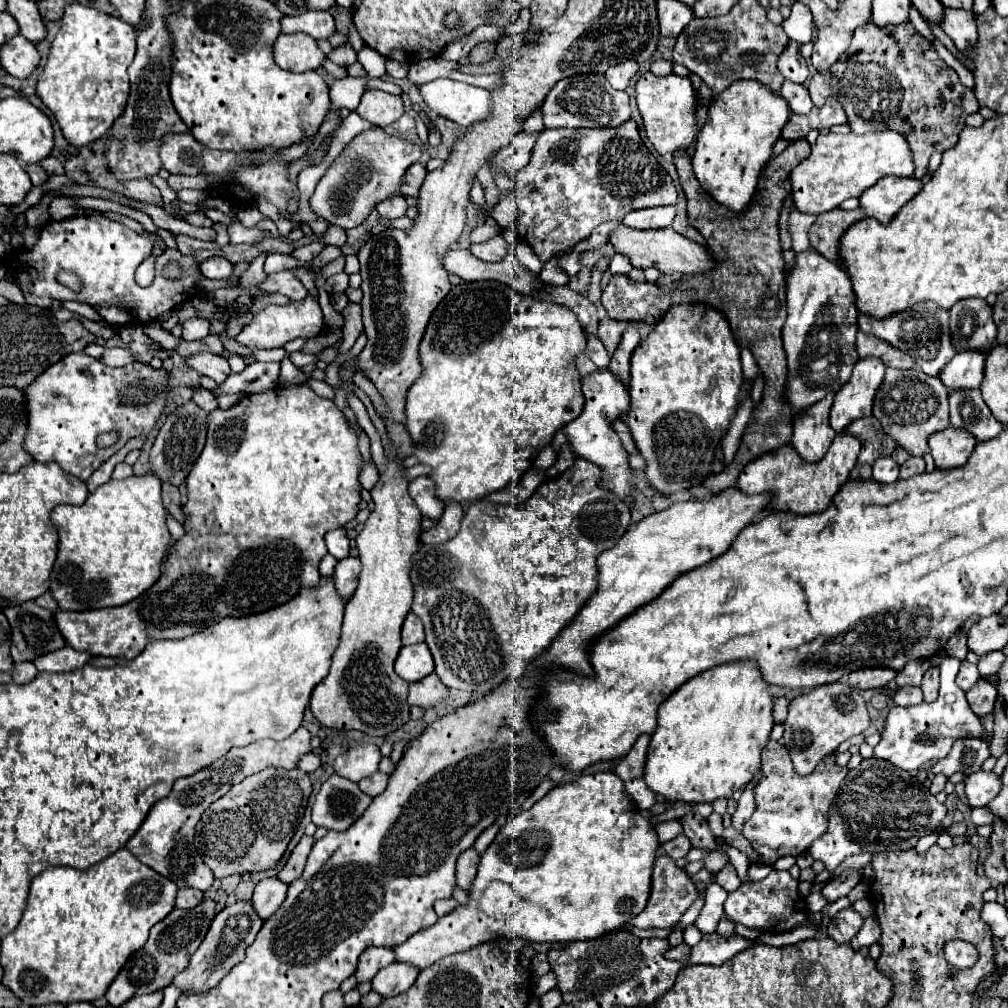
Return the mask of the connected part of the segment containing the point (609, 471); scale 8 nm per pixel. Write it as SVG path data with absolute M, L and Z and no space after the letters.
M596 370L594 374L582 378L582 392L586 398L586 406L582 414L566 424L562 430L568 436L570 450L578 458L586 458L588 462L594 462L596 466L602 468L602 482L600 486L606 490L612 490L622 502L630 504L632 498L632 488L634 488L634 470L628 464L628 452L624 450L618 434L612 428L612 422L618 420L626 410L630 408L630 394L626 386L610 372L610 370Z

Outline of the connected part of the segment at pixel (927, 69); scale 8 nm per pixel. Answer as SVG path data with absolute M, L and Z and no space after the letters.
M910 20L902 22L902 26L886 28L866 22L866 26L854 32L846 54L842 54L826 74L816 72L810 78L808 90L816 106L828 96L838 98L854 134L880 130L896 130L902 134L912 150L916 166L914 178L926 174L928 160L934 152L956 146L966 116L980 108L974 92L938 58L932 42L922 38Z

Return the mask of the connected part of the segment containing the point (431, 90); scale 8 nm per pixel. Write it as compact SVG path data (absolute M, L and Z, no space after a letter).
M438 78L418 86L426 106L460 126L470 126L490 116L490 92L464 82Z

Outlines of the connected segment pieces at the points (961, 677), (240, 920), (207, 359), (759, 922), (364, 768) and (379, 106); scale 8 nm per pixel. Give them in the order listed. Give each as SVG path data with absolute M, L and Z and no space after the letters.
M962 660L962 666L960 666L960 672L958 672L958 678L956 678L956 684L962 688L962 690L970 690L978 680L980 680L980 672L974 664L970 664L968 660Z
M236 900L234 904L226 906L222 912L216 914L200 948L192 954L186 970L174 978L174 984L178 988L182 988L182 992L190 992L190 990L192 992L206 992L206 990L214 988L238 962L244 960L244 950L246 950L246 946L250 946L254 942L262 924L264 922L262 922L262 918L258 918L250 900L248 902Z
M202 352L202 354L196 354L192 358L188 358L188 364L198 370L200 374L212 378L216 384L222 384L228 374L230 374L230 364L226 358L222 356L216 356L216 354L210 354L210 352Z
M772 870L764 880L740 884L738 890L728 894L724 910L730 920L764 932L788 932L798 926L808 926L808 906L798 892L798 880L794 880L790 872L780 870Z
M362 742L350 748L348 752L344 752L342 756L338 756L334 762L334 770L338 776L346 780L360 782L362 778L368 778L378 770L378 762L380 762L378 746L370 742Z
M366 90L356 114L360 114L372 126L384 128L404 114L404 104L400 96L392 96L382 90Z

